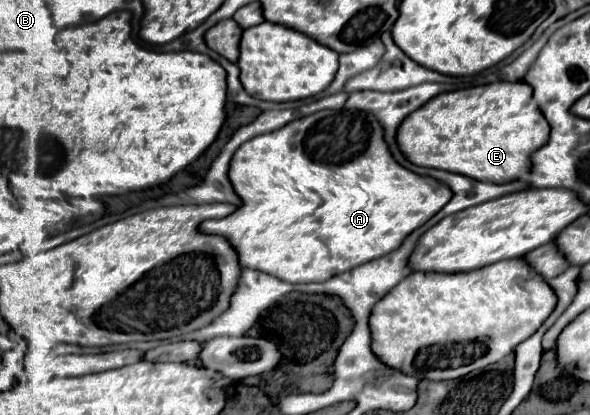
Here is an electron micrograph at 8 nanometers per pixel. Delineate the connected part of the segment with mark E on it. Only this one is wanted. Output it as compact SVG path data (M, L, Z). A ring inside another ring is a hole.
M497 81L479 87L467 87L457 91L441 93L421 105L417 111L409 113L409 119L399 125L397 143L401 153L419 167L445 169L451 173L461 173L489 183L509 183L521 179L529 169L529 157L537 147L545 145L549 139L549 125L535 105L533 91L525 81L507 83Z

